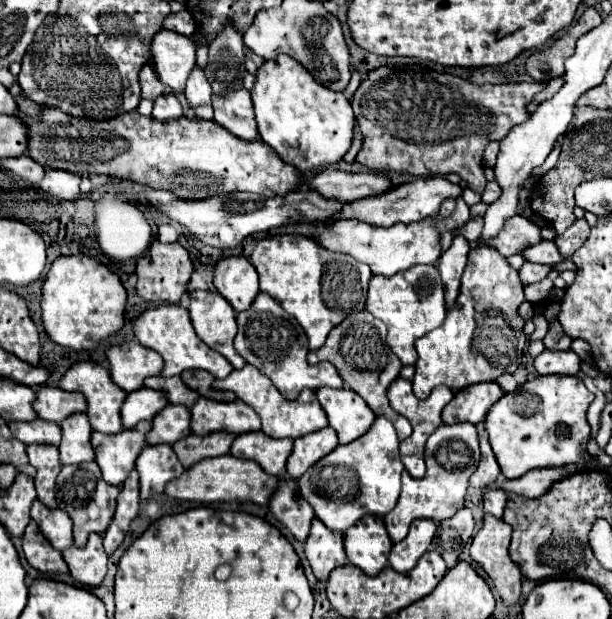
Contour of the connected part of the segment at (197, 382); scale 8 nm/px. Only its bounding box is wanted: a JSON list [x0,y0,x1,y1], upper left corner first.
[182,371,224,401]

